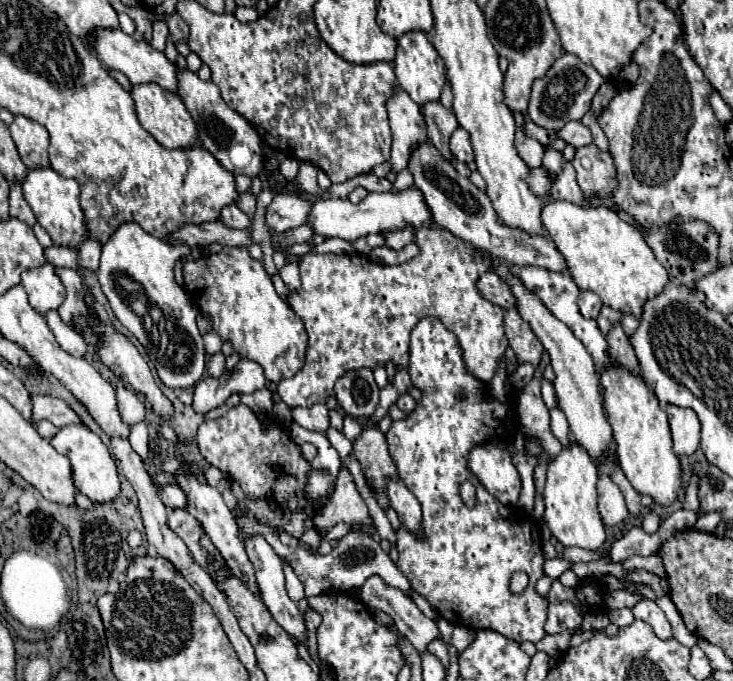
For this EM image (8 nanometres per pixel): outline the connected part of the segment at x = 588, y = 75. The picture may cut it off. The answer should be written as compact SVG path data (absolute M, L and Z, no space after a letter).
M563 53L545 73L545 77L537 79L533 83L531 99L529 99L529 109L527 115L529 119L545 129L559 131L565 123L569 121L579 121L589 109L591 109L591 99L597 93L605 79L589 65L585 65L579 57L571 53Z

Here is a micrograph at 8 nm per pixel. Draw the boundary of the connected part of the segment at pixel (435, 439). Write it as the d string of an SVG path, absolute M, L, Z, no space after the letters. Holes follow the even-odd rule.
M423 317L411 331L411 343L409 343L409 375L413 385L421 391L421 399L417 401L417 407L407 413L405 419L393 421L391 429L387 431L387 445L389 455L397 467L399 477L407 485L407 489L417 497L423 517L421 517L421 535L415 531L409 531L405 525L397 531L397 549L399 559L397 565L407 575L413 591L417 591L421 597L429 601L437 613L447 619L455 627L469 627L473 631L477 629L493 629L509 639L515 639L517 643L541 641L545 633L545 621L547 621L547 599L541 597L535 591L535 583L539 577L545 575L543 565L543 539L539 533L537 521L533 521L525 511L517 511L511 507L505 507L503 503L497 503L489 491L481 485L481 481L469 471L469 451L481 443L495 443L497 433L499 441L507 443L507 435L513 435L517 431L517 413L511 413L511 405L515 407L515 401L499 401L497 397L485 397L487 387L483 381L473 377L465 363L463 363L463 349L455 337L453 331L449 331L437 317ZM463 393L467 399L459 401L457 395ZM463 481L471 481L477 489L477 501L479 505L469 509L465 507L459 485ZM515 571L529 573L529 585L521 595L509 593L509 579Z

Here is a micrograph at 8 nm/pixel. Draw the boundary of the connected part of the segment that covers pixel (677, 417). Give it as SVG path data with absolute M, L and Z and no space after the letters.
M669 405L667 417L673 435L675 455L693 455L699 447L699 419L693 409L683 409Z

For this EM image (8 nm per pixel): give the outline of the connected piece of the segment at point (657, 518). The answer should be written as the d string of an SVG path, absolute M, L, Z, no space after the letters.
M647 511L647 513L643 515L641 527L643 527L643 531L647 531L647 533L655 533L655 531L661 527L661 523L663 523L661 515L657 515L657 513L653 513L653 511Z

